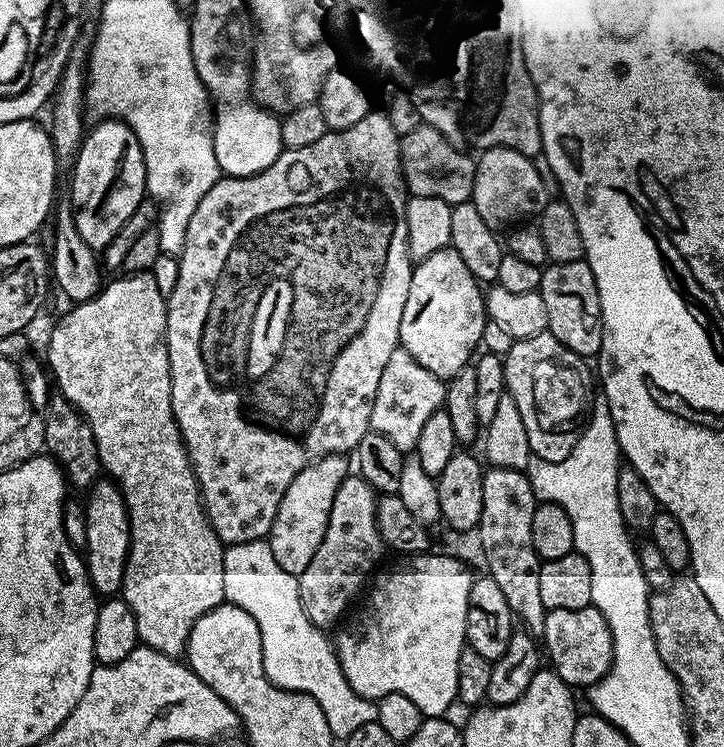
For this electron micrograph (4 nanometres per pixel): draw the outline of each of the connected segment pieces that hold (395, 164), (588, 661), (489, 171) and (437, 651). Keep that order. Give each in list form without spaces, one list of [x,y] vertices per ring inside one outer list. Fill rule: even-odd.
[[[373,110],[362,118],[362,122],[354,122],[349,128],[330,130],[318,142],[311,146],[302,146],[302,150],[290,150],[285,148],[280,157],[266,170],[262,170],[253,176],[224,176],[206,191],[202,202],[198,202],[198,210],[190,217],[190,226],[186,226],[186,240],[178,257],[178,280],[174,282],[174,290],[167,296],[168,313],[166,314],[166,342],[168,343],[168,361],[170,362],[170,378],[172,379],[172,413],[176,419],[176,425],[180,436],[184,439],[184,450],[188,453],[188,462],[192,466],[192,473],[196,475],[196,481],[200,487],[200,499],[204,501],[204,512],[208,516],[210,526],[214,534],[218,534],[220,543],[241,544],[242,542],[254,542],[267,537],[272,528],[274,518],[278,514],[278,506],[282,502],[282,494],[286,494],[286,486],[294,482],[294,478],[306,466],[310,466],[315,460],[324,456],[348,454],[356,449],[358,442],[371,429],[370,410],[374,406],[374,394],[378,394],[378,382],[382,378],[382,369],[390,359],[390,354],[400,342],[400,327],[402,326],[402,310],[406,306],[406,294],[410,294],[410,278],[414,261],[408,254],[408,227],[406,226],[406,189],[404,186],[404,169],[400,166],[400,142],[401,135],[397,132],[394,122],[388,117],[387,111]]]
[[[591,606],[582,610],[545,611],[542,648],[547,663],[548,660],[552,663],[549,664],[551,671],[558,673],[570,686],[598,683],[612,662],[612,635],[600,611]]]
[[[490,148],[479,155],[470,202],[478,206],[478,214],[486,218],[493,230],[519,225],[527,221],[524,220],[527,216],[535,217],[547,206],[550,197],[546,194],[546,186],[542,186],[542,178],[538,178],[538,170],[529,157],[509,148]]]
[[[416,554],[409,559],[412,560],[409,564],[393,572],[381,571],[371,581],[367,593],[364,624],[358,625],[356,632],[340,632],[334,636],[336,657],[342,666],[342,674],[359,696],[375,702],[386,694],[406,694],[406,698],[418,706],[425,718],[444,716],[447,708],[457,703],[458,658],[466,647],[466,610],[470,606],[474,579],[474,572],[462,561],[452,556],[432,555]]]

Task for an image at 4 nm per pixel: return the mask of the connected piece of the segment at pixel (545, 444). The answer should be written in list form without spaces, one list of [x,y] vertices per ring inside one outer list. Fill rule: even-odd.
[[[549,331],[534,334],[534,338],[513,340],[510,350],[502,359],[506,374],[506,392],[512,396],[522,416],[531,455],[537,460],[545,460],[551,464],[562,462],[562,458],[566,458],[570,450],[574,450],[592,411],[594,372],[593,369],[592,372],[588,369],[589,361],[574,354],[574,350],[562,346],[562,342],[558,342],[558,338],[554,338]]]

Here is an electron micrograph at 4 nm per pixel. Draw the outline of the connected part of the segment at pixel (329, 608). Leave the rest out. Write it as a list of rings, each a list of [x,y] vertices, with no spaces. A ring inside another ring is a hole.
[[[359,474],[346,477],[342,486],[338,486],[338,494],[334,494],[334,506],[330,506],[330,522],[326,522],[322,546],[318,546],[310,566],[306,566],[298,578],[298,595],[302,598],[302,606],[310,622],[314,622],[316,628],[328,630],[347,610],[348,603],[360,591],[365,591],[370,577],[377,571],[376,563],[386,553],[385,542],[378,534],[376,525],[377,499],[376,489]]]

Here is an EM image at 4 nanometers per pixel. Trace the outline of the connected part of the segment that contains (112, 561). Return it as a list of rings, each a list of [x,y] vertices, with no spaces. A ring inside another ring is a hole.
[[[101,478],[87,489],[88,500],[83,501],[84,517],[86,518],[86,548],[82,555],[84,565],[88,567],[88,580],[92,583],[93,592],[104,598],[112,598],[121,591],[124,582],[124,571],[128,565],[128,547],[132,535],[128,529],[128,507],[124,504],[124,495],[120,492],[119,484],[108,478]]]

